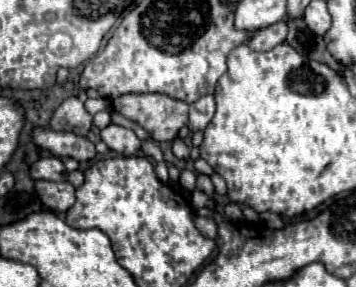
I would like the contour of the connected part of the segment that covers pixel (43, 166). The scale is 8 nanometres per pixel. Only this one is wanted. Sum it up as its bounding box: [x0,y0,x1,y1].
[30,157,68,181]

